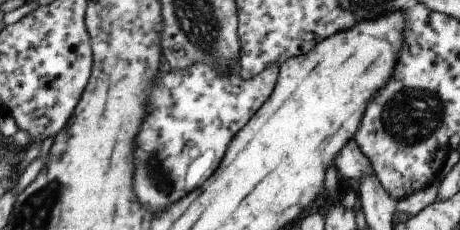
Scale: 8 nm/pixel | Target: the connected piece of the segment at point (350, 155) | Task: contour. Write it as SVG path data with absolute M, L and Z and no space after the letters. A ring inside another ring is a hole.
M354 138L353 140L349 140L343 146L343 150L337 154L335 166L337 166L336 170L340 178L343 179L361 179L364 175L373 173L370 161L360 150Z

